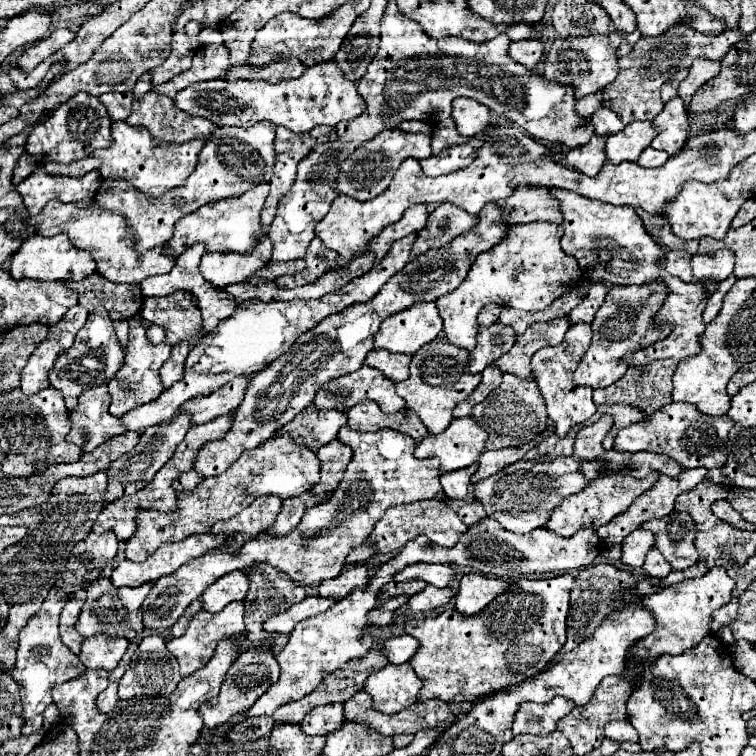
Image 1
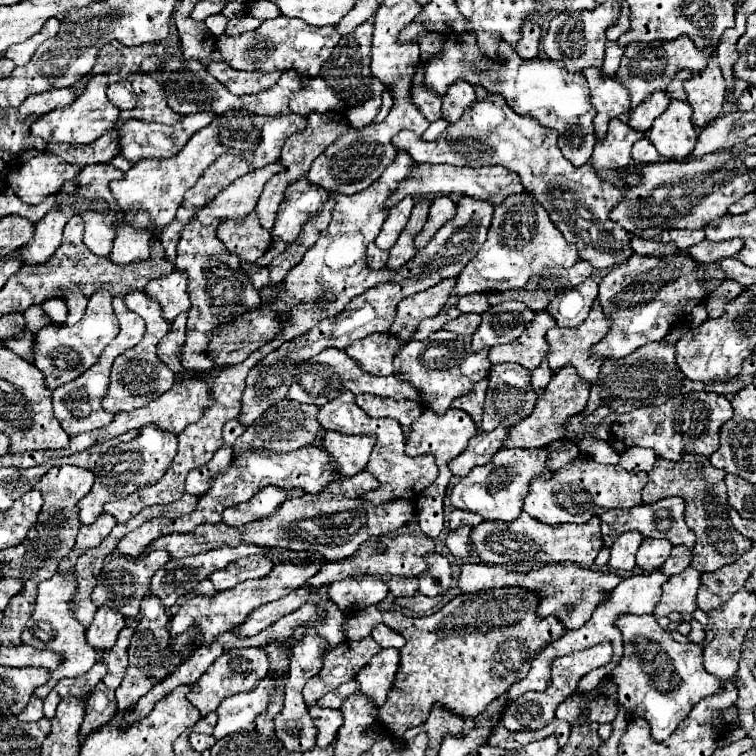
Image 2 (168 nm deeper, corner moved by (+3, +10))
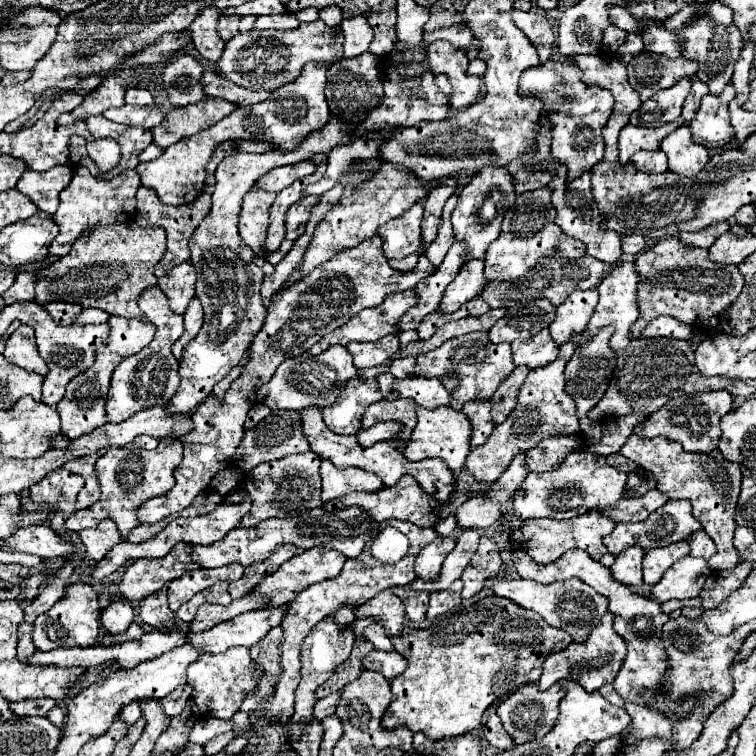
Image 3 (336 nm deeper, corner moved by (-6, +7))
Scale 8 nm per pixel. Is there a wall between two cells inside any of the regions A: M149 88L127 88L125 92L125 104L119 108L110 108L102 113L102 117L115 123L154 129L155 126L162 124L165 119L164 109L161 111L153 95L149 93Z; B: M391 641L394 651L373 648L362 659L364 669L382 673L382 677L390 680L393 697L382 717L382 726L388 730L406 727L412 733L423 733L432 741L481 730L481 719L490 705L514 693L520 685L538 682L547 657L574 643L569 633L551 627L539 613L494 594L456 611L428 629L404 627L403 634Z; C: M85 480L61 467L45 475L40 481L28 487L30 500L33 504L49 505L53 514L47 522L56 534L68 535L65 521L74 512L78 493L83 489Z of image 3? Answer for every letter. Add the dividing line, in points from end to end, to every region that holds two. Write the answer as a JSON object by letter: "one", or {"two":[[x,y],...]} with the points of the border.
{"A":{"two":[[125,104],[141,106],[155,104]]},"B":{"two":[[394,650],[404,658],[406,667],[390,680]]},"C":"one"}

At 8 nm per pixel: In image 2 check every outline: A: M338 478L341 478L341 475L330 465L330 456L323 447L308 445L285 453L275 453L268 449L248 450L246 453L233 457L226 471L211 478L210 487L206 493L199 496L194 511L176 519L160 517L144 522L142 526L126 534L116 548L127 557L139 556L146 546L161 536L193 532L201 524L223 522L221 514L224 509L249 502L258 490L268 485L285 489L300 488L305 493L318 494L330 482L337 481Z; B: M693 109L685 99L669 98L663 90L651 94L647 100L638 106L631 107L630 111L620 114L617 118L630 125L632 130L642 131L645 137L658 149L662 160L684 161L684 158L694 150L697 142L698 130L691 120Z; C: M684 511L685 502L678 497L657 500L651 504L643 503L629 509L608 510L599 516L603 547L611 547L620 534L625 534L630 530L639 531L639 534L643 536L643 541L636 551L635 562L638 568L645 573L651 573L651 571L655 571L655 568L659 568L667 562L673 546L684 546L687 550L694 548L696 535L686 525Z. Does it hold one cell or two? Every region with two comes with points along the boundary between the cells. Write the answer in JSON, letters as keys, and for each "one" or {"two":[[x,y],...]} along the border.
{"A":"one","B":{"two":[[670,98],[665,109],[644,132]]},"C":{"two":[[643,539],[646,537],[664,538],[673,545]]}}

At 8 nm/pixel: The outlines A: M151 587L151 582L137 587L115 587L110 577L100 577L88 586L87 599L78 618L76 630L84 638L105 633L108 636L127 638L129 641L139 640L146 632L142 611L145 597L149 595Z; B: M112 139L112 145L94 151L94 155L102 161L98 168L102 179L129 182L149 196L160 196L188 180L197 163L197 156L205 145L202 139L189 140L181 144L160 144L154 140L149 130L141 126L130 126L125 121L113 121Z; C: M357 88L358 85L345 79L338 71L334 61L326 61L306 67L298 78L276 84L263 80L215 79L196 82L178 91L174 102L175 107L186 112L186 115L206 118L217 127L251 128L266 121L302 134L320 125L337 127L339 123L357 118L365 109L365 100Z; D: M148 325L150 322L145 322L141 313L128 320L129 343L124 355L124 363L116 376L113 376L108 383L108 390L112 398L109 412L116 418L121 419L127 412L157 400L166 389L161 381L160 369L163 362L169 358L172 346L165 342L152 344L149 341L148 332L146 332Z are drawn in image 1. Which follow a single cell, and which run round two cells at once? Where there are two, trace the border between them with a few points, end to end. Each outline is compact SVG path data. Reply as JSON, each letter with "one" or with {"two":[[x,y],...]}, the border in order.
{"A":"one","B":"one","C":"one","D":"one"}

